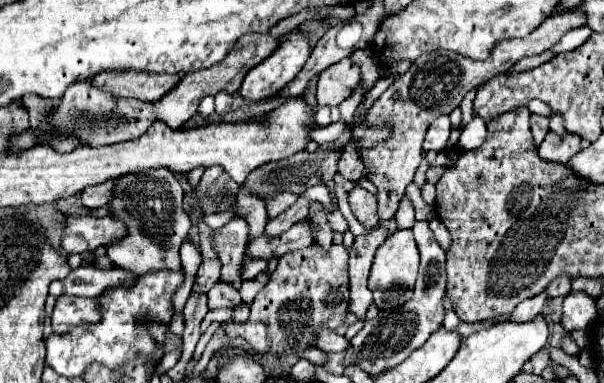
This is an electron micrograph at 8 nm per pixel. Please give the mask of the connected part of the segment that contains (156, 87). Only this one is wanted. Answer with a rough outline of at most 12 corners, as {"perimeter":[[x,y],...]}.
{"perimeter":[[106,71],[94,87],[146,103],[162,99],[178,75]]}

